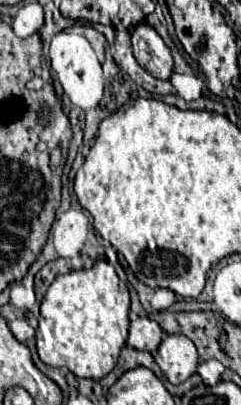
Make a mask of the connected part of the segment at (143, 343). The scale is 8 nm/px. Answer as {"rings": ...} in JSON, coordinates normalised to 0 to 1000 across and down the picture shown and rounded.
{"rings":[[[581,783],[539,798],[531,852],[548,852],[556,862],[639,872],[664,852],[672,832],[680,832],[680,817],[664,812],[664,802],[614,783]]]}

